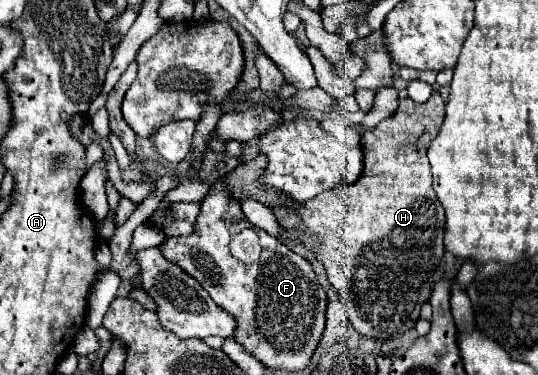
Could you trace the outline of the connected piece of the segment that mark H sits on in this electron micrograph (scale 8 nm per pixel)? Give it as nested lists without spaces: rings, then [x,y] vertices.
[[[432,93],[432,97],[422,105],[414,103],[410,97],[400,99],[396,115],[392,115],[392,119],[386,119],[372,131],[362,131],[360,125],[356,125],[358,133],[362,135],[364,151],[364,169],[360,179],[348,185],[346,191],[338,191],[334,187],[302,203],[296,213],[304,219],[304,229],[288,229],[292,233],[298,233],[304,247],[308,247],[310,251],[312,235],[322,241],[322,251],[316,253],[316,257],[326,267],[332,287],[342,295],[342,303],[346,305],[346,313],[352,325],[364,335],[388,337],[414,329],[414,323],[420,317],[420,307],[430,297],[432,277],[446,253],[446,217],[432,189],[432,173],[426,149],[428,143],[438,135],[442,121],[444,101],[440,93]]]

